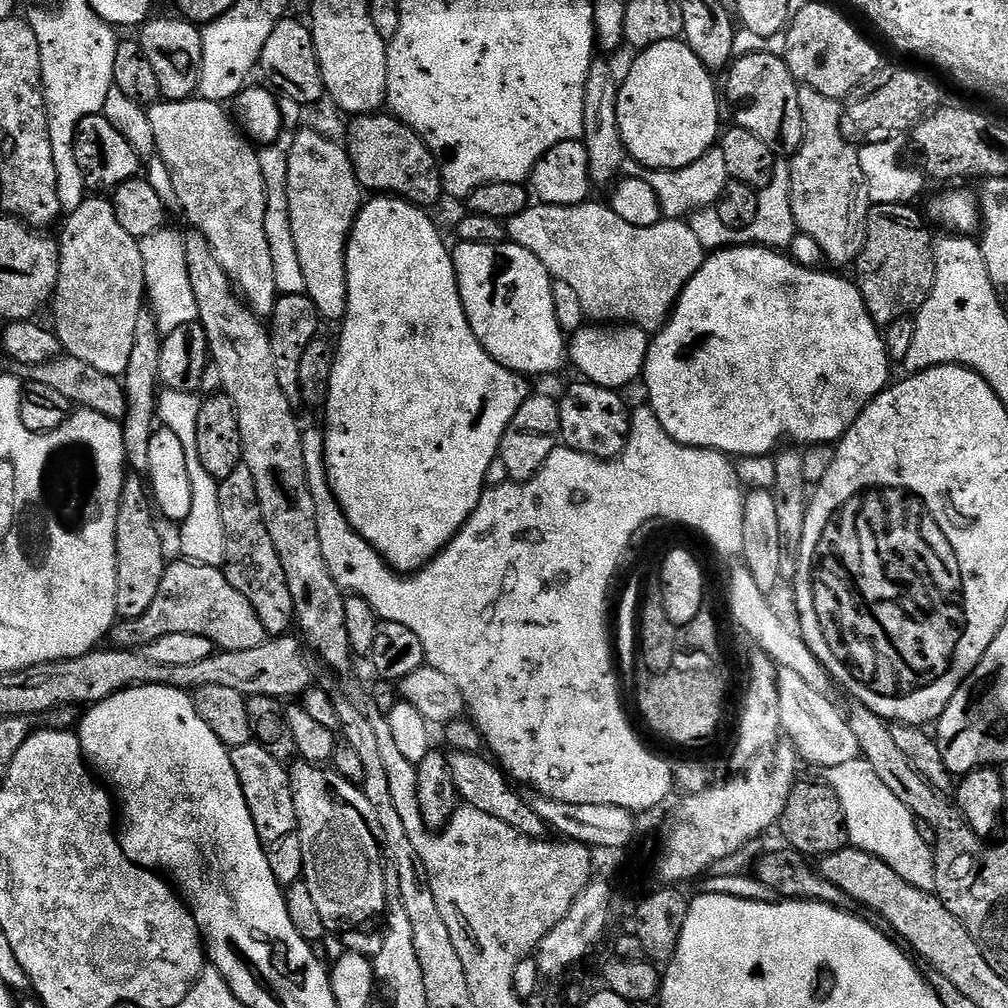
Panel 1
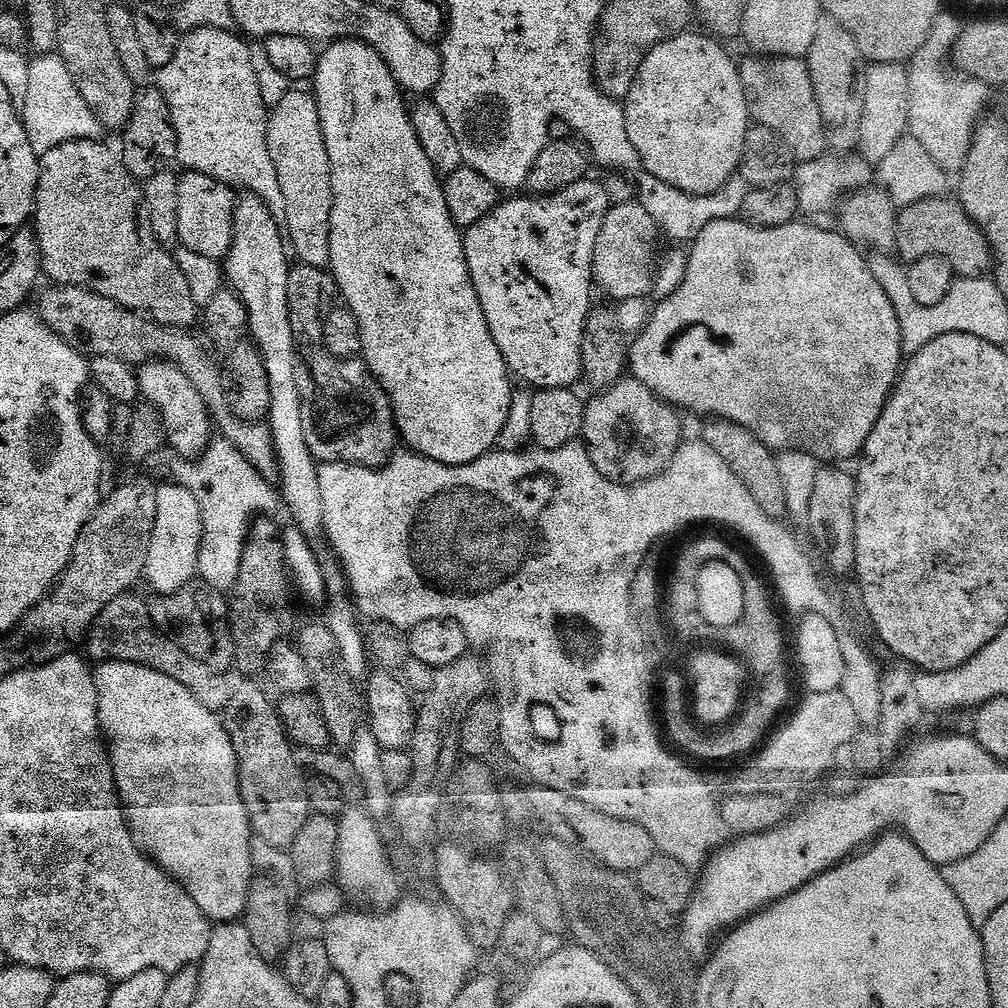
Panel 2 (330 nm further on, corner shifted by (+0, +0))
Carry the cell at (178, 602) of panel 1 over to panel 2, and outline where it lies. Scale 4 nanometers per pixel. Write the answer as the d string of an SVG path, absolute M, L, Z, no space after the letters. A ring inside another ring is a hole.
M193 582L168 596L153 595L147 601L148 619L158 631L186 650L190 658L206 662L206 666L227 673L235 665L232 625L228 623L228 601L225 593L218 592L203 582Z

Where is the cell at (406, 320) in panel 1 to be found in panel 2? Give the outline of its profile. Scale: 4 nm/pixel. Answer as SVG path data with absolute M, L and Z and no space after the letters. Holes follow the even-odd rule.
M361 40L335 41L325 52L319 53L314 77L314 95L318 114L322 122L322 134L326 138L326 150L332 167L332 213L330 214L330 271L336 282L343 303L358 318L358 326L362 330L364 350L362 359L368 365L372 375L376 377L392 401L392 413L396 416L396 430L401 441L404 440L409 449L443 464L469 464L480 456L487 456L497 447L502 426L506 426L506 418L512 409L514 395L513 381L510 379L508 363L498 350L494 338L488 329L486 318L482 314L482 306L478 294L472 285L468 263L464 257L464 238L461 229L456 227L446 210L446 198L438 173L426 158L426 150L422 150L422 142L418 142L418 134L414 134L414 126L409 109L404 108L405 93L400 84L390 74L386 62L368 44Z

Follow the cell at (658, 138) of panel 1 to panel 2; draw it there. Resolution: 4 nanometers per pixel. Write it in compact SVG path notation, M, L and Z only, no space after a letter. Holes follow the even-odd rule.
M692 35L675 36L659 44L646 58L627 100L623 101L626 134L630 134L634 150L638 150L640 161L654 178L691 196L713 196L737 175L750 117L737 61L732 61L724 49L727 47L712 36Z

